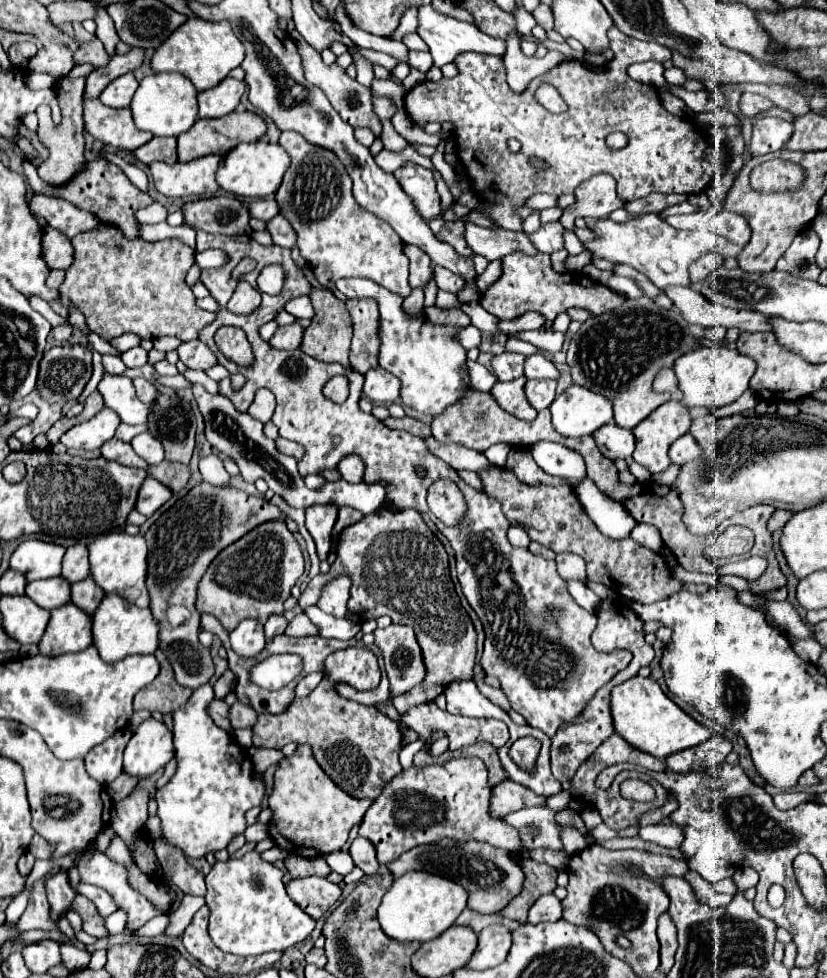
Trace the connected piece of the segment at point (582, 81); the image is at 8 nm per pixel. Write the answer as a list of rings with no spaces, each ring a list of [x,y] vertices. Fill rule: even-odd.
[[[612,26],[608,33],[610,48],[614,53],[614,58],[609,62],[607,70],[595,72],[589,70],[583,62],[579,60],[567,60],[551,68],[549,72],[537,76],[531,80],[527,90],[523,94],[515,94],[507,80],[505,80],[505,68],[503,60],[495,56],[481,56],[467,52],[465,56],[459,56],[455,60],[459,68],[459,76],[455,78],[441,78],[439,82],[423,82],[415,86],[411,92],[405,96],[405,106],[411,116],[411,120],[419,126],[427,122],[453,122],[453,136],[457,140],[457,156],[463,162],[467,176],[473,180],[475,194],[491,204],[489,208],[483,208],[485,212],[491,214],[497,226],[505,230],[521,230],[521,218],[515,214],[517,208],[523,206],[523,200],[537,194],[537,192],[549,192],[549,194],[569,194],[573,192],[583,180],[597,172],[607,172],[615,178],[617,182],[617,196],[623,202],[631,202],[637,198],[645,198],[651,192],[661,192],[661,194],[699,194],[703,192],[716,170],[720,170],[727,165],[728,155],[724,149],[714,148],[705,134],[697,128],[695,122],[691,122],[685,116],[675,116],[669,114],[657,94],[657,88],[635,82],[627,76],[627,66],[635,62],[647,62],[647,60],[657,60],[665,62],[671,58],[671,50],[653,44],[653,42],[643,42],[637,38],[631,38],[623,34],[619,28]],[[543,84],[551,84],[567,102],[569,110],[565,114],[549,114],[537,100],[535,100],[535,90]],[[611,132],[623,132],[629,136],[629,144],[621,150],[611,150],[605,144],[605,138]],[[509,138],[517,138],[523,142],[519,152],[511,152],[507,146]],[[529,156],[543,158],[547,164],[551,164],[547,170],[533,170],[529,166]]]

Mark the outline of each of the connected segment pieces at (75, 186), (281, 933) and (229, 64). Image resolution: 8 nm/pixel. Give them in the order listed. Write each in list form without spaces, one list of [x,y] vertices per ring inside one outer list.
[[[101,158],[89,162],[83,174],[77,174],[69,184],[65,184],[61,188],[49,188],[49,184],[41,184],[41,178],[37,176],[37,168],[27,160],[23,162],[23,172],[35,192],[49,192],[51,196],[65,198],[65,200],[73,202],[75,206],[93,212],[101,222],[121,228],[125,232],[125,236],[129,236],[129,238],[137,238],[137,220],[133,218],[133,212],[149,206],[153,202],[149,198],[149,194],[141,192],[137,186],[131,184],[131,180],[125,176],[125,172],[117,164],[113,164],[109,160],[101,160]]]
[[[257,850],[247,852],[239,860],[227,860],[227,862],[217,862],[209,876],[205,878],[207,882],[207,906],[209,906],[209,936],[213,938],[215,946],[223,952],[237,954],[237,956],[257,956],[263,952],[271,950],[287,950],[289,946],[295,946],[309,938],[309,934],[315,928],[315,920],[307,916],[289,896],[283,884],[283,870],[279,870],[275,864],[265,862]]]
[[[187,18],[153,54],[151,68],[155,72],[181,72],[187,76],[193,86],[201,92],[217,86],[233,68],[243,62],[245,48],[241,40],[233,34],[233,28],[227,20],[207,22],[201,18]]]

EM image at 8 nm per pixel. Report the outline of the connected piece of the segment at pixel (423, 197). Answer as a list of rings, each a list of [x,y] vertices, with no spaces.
[[[401,166],[395,172],[395,178],[401,182],[401,188],[409,192],[415,208],[425,220],[433,220],[441,214],[441,200],[435,190],[433,172],[423,166]]]

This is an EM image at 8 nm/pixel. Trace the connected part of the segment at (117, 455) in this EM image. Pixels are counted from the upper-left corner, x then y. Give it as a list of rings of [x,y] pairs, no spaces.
[[[111,438],[109,442],[105,442],[101,446],[101,454],[103,454],[103,458],[115,460],[115,462],[119,462],[123,466],[133,466],[133,468],[147,470],[147,462],[135,454],[135,450],[131,448],[131,444],[121,442],[117,438]]]

